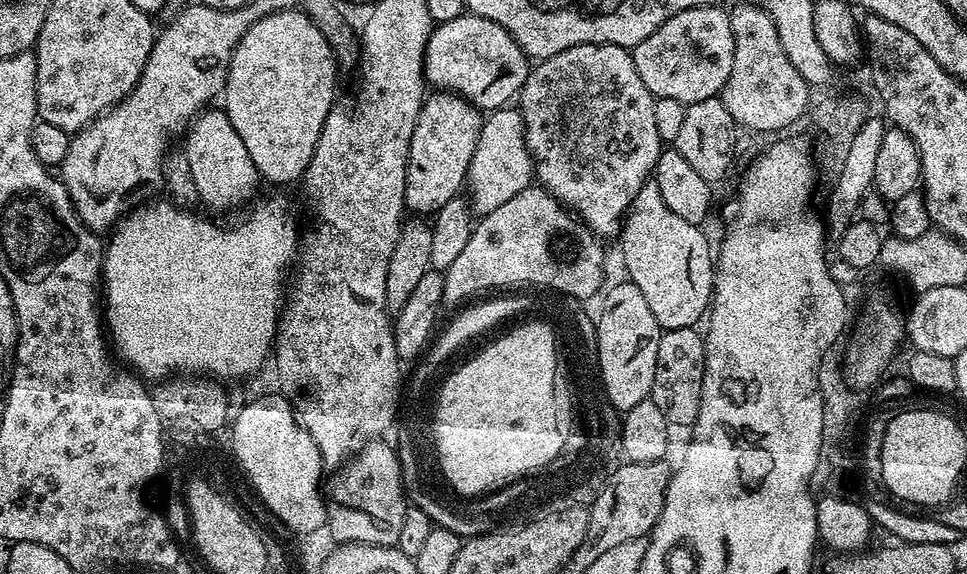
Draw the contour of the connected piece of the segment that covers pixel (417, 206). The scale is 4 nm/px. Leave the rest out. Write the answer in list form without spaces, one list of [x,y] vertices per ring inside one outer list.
[[[436,90],[425,99],[418,114],[418,122],[414,122],[414,138],[410,138],[404,195],[404,207],[409,213],[420,218],[431,217],[438,210],[442,210],[442,206],[446,206],[446,202],[453,200],[465,187],[470,158],[474,158],[474,146],[478,146],[478,134],[483,125],[484,116],[481,109],[473,106],[468,100],[463,100],[454,92]]]

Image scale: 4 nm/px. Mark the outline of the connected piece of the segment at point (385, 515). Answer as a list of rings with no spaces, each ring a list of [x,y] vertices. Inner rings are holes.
[[[384,438],[372,440],[361,452],[349,456],[333,471],[336,473],[332,476],[330,500],[343,509],[360,510],[371,520],[378,516],[384,522],[398,526],[402,524],[402,518],[406,518],[410,501],[405,495],[397,449],[391,443],[388,445],[386,441]]]

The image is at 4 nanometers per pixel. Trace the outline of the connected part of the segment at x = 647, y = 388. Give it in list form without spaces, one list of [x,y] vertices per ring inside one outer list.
[[[631,282],[623,283],[616,284],[608,293],[607,291],[603,293],[604,305],[600,308],[600,317],[597,315],[594,320],[596,335],[601,338],[601,355],[604,364],[601,382],[604,384],[609,402],[620,414],[630,411],[634,406],[638,406],[638,402],[651,397],[654,386],[654,366],[658,362],[658,342],[662,331],[658,326],[658,318],[654,318],[642,290],[638,290],[638,286],[634,286]]]

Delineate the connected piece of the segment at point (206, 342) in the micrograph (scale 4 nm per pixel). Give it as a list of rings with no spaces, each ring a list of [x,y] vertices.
[[[162,198],[157,204],[148,204],[137,212],[129,211],[107,237],[109,240],[106,240],[104,248],[102,269],[102,319],[110,333],[110,344],[115,355],[129,369],[134,370],[137,376],[148,382],[159,382],[173,374],[199,374],[204,378],[225,376],[228,380],[240,380],[243,376],[254,375],[263,366],[264,359],[267,356],[269,359],[276,339],[278,313],[281,311],[282,301],[286,296],[286,281],[298,256],[298,228],[296,232],[296,224],[292,221],[291,214],[284,209],[282,201],[258,200],[247,209],[249,212],[233,228],[223,228],[222,225],[215,224],[204,216],[196,216],[195,211],[180,209]]]

